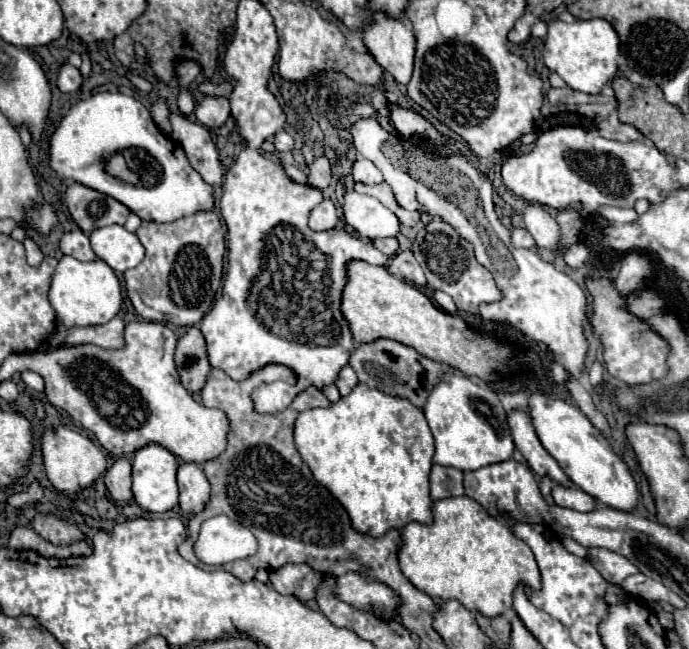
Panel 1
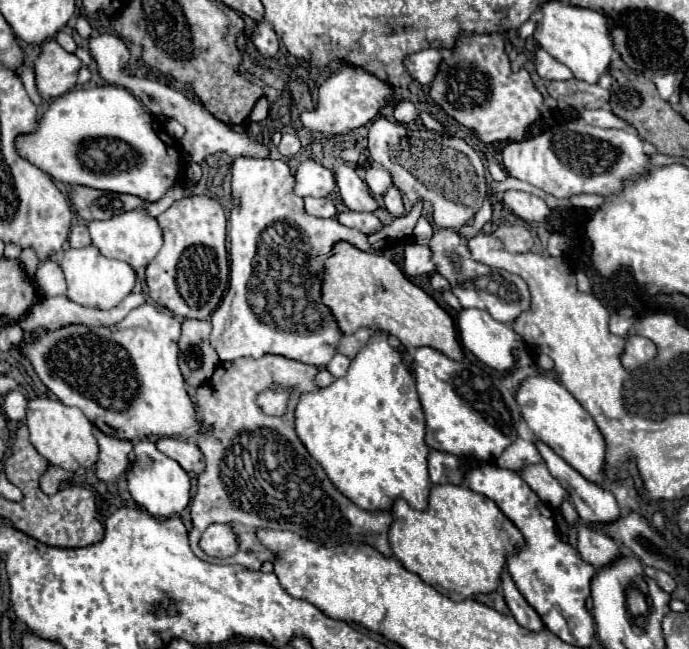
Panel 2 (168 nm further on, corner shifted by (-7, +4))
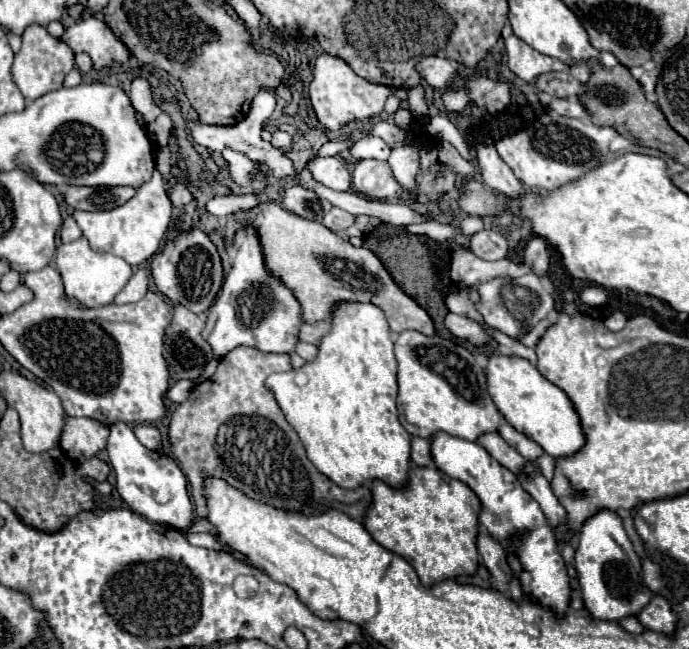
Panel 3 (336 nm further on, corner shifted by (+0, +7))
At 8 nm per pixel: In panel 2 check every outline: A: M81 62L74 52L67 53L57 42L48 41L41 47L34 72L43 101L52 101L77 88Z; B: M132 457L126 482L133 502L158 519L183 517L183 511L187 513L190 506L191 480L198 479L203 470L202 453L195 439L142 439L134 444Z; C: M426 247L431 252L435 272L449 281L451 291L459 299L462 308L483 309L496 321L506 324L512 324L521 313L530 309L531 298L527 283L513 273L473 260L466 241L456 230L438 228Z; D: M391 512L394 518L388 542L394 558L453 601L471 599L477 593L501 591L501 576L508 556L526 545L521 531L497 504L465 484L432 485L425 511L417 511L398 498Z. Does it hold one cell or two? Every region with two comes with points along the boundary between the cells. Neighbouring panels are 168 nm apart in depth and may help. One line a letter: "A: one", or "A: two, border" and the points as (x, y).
A: one
B: two, border (154, 440), (154, 444), (162, 452), (170, 456), (186, 472), (190, 480)
C: one
D: one

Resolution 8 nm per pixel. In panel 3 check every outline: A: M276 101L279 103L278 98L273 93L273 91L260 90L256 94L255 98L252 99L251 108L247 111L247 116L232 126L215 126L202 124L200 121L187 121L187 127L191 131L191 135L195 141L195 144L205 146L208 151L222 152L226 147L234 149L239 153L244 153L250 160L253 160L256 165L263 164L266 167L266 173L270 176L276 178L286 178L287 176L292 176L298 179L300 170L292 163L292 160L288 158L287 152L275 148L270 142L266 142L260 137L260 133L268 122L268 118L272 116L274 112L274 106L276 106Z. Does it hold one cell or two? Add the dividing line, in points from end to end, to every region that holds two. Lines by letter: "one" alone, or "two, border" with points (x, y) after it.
A: one

